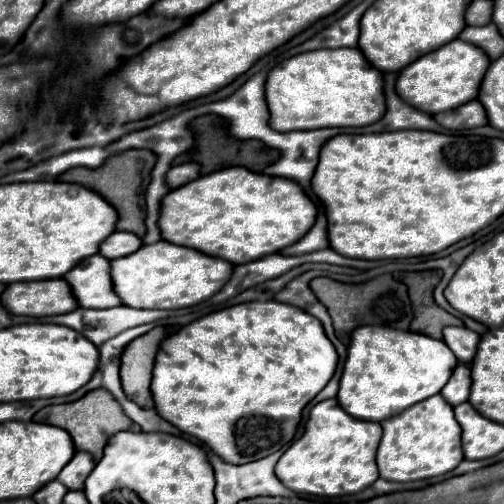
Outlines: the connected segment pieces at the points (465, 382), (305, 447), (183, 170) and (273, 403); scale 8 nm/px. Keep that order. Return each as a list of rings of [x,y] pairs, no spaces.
[[[457,364],[449,382],[443,386],[441,396],[451,406],[457,406],[469,398],[469,388],[471,388],[471,368],[467,364]]]
[[[335,398],[323,400],[311,408],[303,436],[279,458],[275,474],[293,492],[329,498],[357,494],[379,478],[377,464],[373,460],[379,440],[381,426],[377,422],[365,422],[349,416],[339,408]]]
[[[187,162],[187,164],[179,164],[179,166],[173,166],[169,172],[167,172],[167,184],[171,188],[181,188],[183,184],[187,182],[193,182],[201,176],[201,166],[197,162]]]
[[[275,300],[245,302],[203,316],[165,338],[155,358],[151,392],[161,418],[203,440],[225,462],[247,464],[291,442],[303,408],[323,390],[335,368],[335,346],[315,316]]]

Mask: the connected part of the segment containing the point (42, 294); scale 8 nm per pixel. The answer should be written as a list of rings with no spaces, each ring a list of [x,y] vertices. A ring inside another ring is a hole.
[[[63,278],[9,284],[1,300],[9,312],[35,318],[73,312],[79,306]]]

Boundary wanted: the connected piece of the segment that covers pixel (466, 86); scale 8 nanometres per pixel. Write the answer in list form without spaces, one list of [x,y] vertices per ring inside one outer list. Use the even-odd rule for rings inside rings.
[[[457,38],[437,52],[421,56],[421,60],[415,60],[413,64],[409,64],[409,68],[403,68],[397,78],[397,94],[403,96],[405,102],[427,114],[453,110],[477,98],[477,88],[481,86],[489,64],[491,60],[489,56],[485,56],[485,52],[481,52],[481,48],[473,48],[473,44],[465,44]]]

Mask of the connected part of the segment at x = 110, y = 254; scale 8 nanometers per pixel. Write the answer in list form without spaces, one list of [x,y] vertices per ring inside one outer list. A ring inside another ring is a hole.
[[[113,232],[99,248],[99,254],[103,254],[109,260],[115,258],[123,258],[129,256],[133,252],[137,252],[143,246],[141,238],[135,236],[133,232]]]

